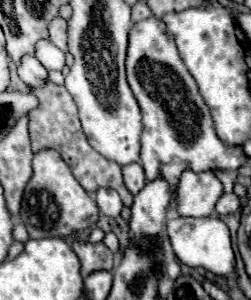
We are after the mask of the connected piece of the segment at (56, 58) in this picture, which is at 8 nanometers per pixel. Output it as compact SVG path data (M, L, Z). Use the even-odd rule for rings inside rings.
M48 39L36 43L34 57L36 57L48 71L52 71L52 69L62 71L64 65L66 65L66 63L64 63L64 53L62 53L56 45L52 45Z

